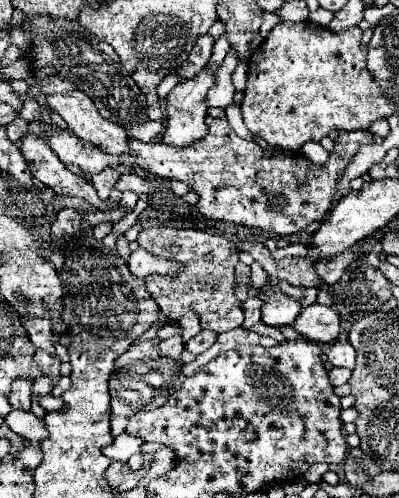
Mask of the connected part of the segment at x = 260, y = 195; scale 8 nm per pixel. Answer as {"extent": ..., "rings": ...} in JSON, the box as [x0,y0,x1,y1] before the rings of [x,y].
{"extent":[47,116,373,236],"rings":[[[207,116],[207,126],[209,134],[197,140],[193,146],[175,148],[163,142],[145,144],[131,140],[133,154],[123,156],[105,154],[97,146],[77,138],[71,130],[51,128],[47,130],[47,140],[63,164],[77,164],[85,174],[93,176],[107,166],[125,164],[161,178],[183,180],[199,194],[197,210],[205,218],[227,220],[249,228],[263,228],[279,236],[297,234],[311,222],[321,220],[333,202],[333,192],[323,192],[323,186],[335,186],[341,178],[341,172],[345,170],[345,164],[349,162],[349,156],[353,156],[361,144],[373,142],[373,134],[367,130],[339,132],[335,146],[329,152],[329,160],[325,166],[317,166],[301,152],[273,152],[265,156],[257,144],[237,136],[225,118]]]}

